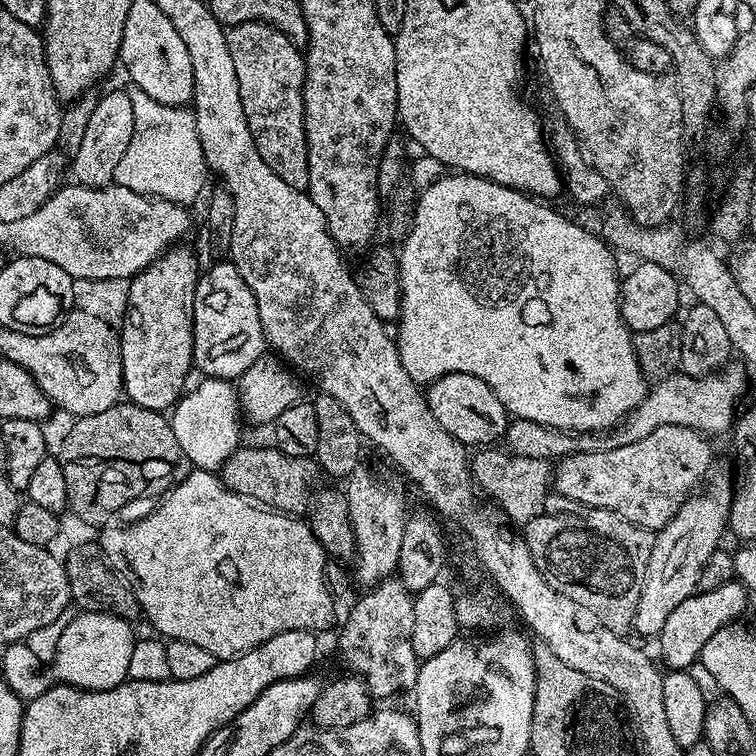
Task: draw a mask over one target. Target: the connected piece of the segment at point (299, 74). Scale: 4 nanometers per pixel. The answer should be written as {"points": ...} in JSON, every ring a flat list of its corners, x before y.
{"points":[[260,20,231,25,226,35,230,58,234,58,234,74,238,74,238,94,242,94,246,126,250,126,262,162,266,162,282,182,307,189,310,166,304,129,305,53,296,48,286,34]]}

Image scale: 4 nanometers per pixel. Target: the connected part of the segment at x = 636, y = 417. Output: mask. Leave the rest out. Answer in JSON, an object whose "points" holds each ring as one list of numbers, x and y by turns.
{"points":[[729,362,711,376,677,374,666,378,651,385,645,391,640,405,633,408,615,428,606,432,567,432,542,426,538,422,513,419,506,433,506,448,514,456,559,462,575,452,597,452,630,446,630,442,646,438,646,434,651,434,658,426,686,426,709,438,715,438,719,432,724,432,727,428,729,431,733,427,741,407,740,399,748,392,748,376,744,371,746,368,743,363]]}

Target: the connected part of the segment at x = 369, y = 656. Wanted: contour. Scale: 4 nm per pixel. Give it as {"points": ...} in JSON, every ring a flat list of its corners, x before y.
{"points":[[398,578,383,580,369,587,368,592,348,612,344,625,340,628,340,656,344,659,345,669,351,670,366,682,368,692,377,701,387,696,396,696,403,688,415,689,420,673,421,661,414,654,412,635,414,634,414,596]]}

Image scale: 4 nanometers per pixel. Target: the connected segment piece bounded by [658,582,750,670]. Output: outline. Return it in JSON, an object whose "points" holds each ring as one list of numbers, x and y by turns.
{"points":[[739,582,719,586,716,590,693,592,690,598,686,598,686,602,681,602,671,612,670,618,666,618,666,626,662,626,658,643,660,643,661,656,659,659,662,664,664,659,663,667,668,670,686,670,691,664,697,663,702,646,706,646,706,642,710,642,710,638,714,638,718,630,740,618,744,607,748,604,748,599,750,599,748,589]]}

